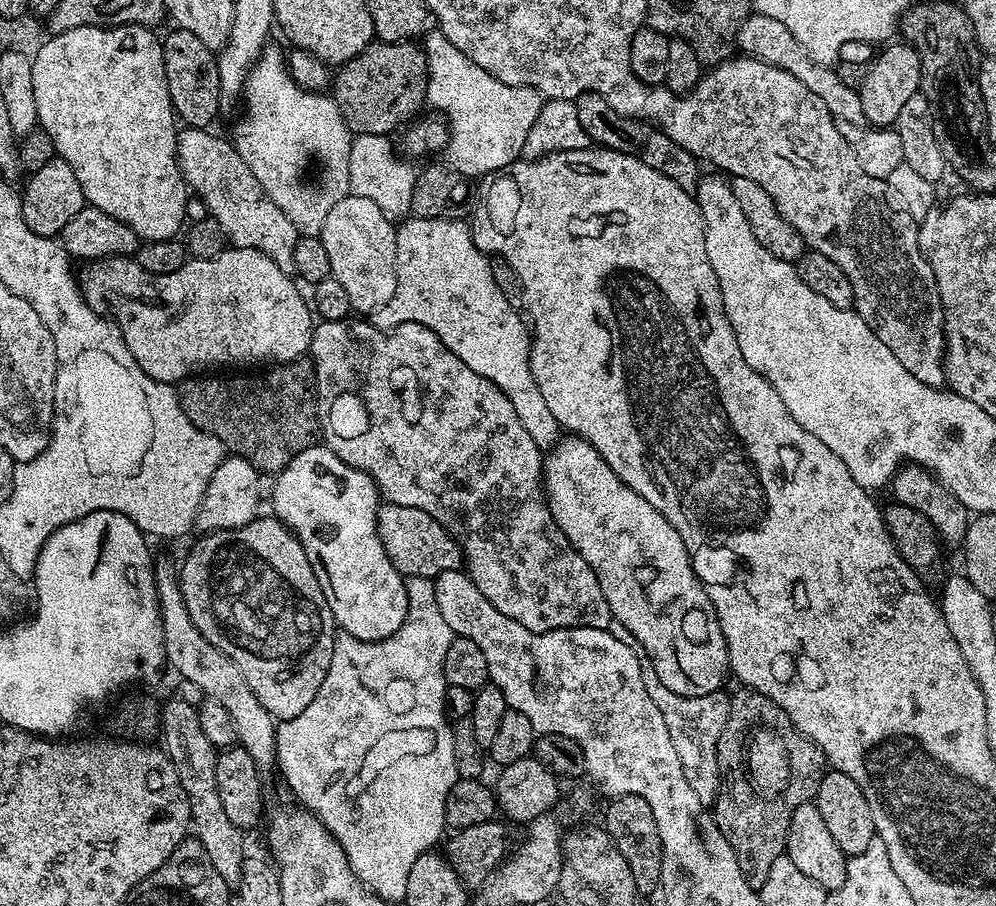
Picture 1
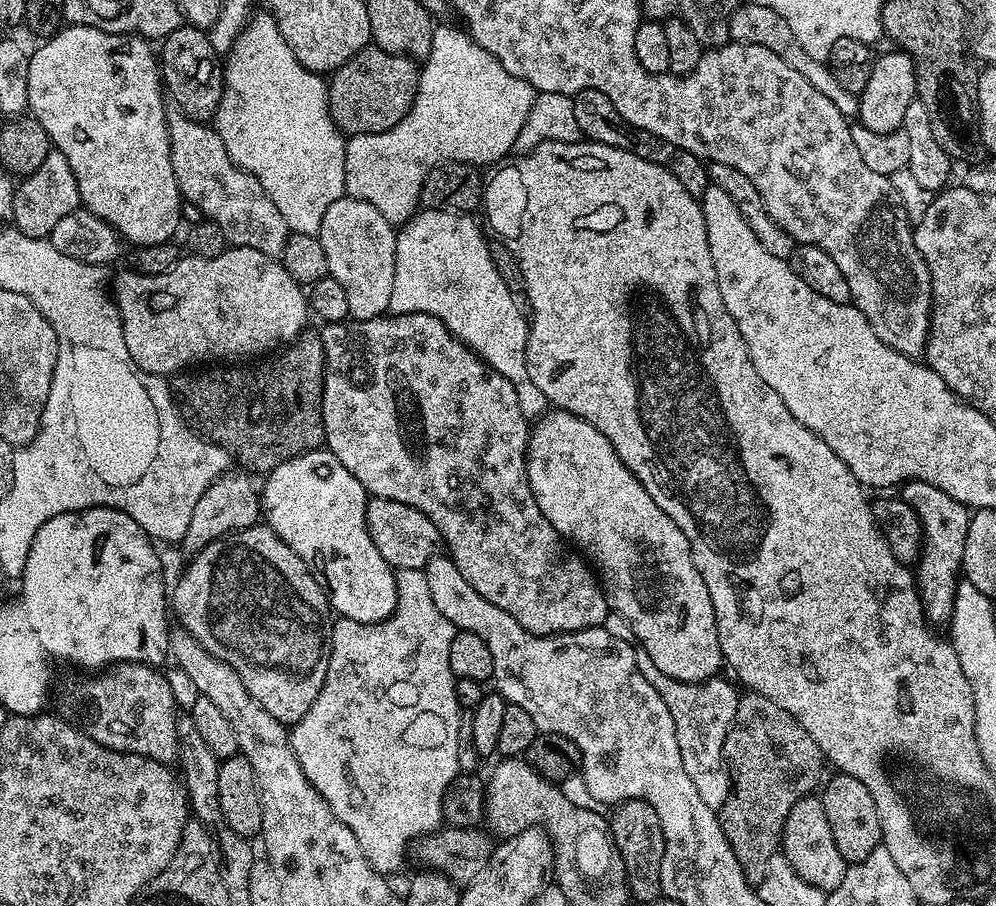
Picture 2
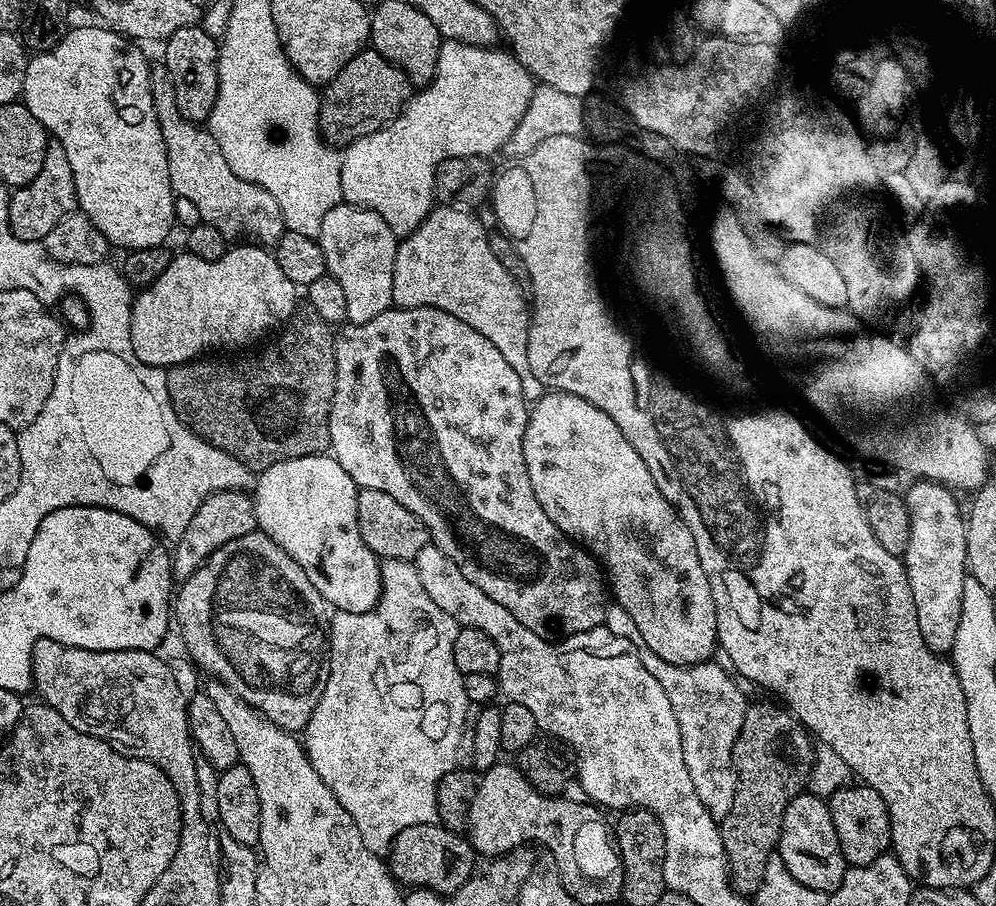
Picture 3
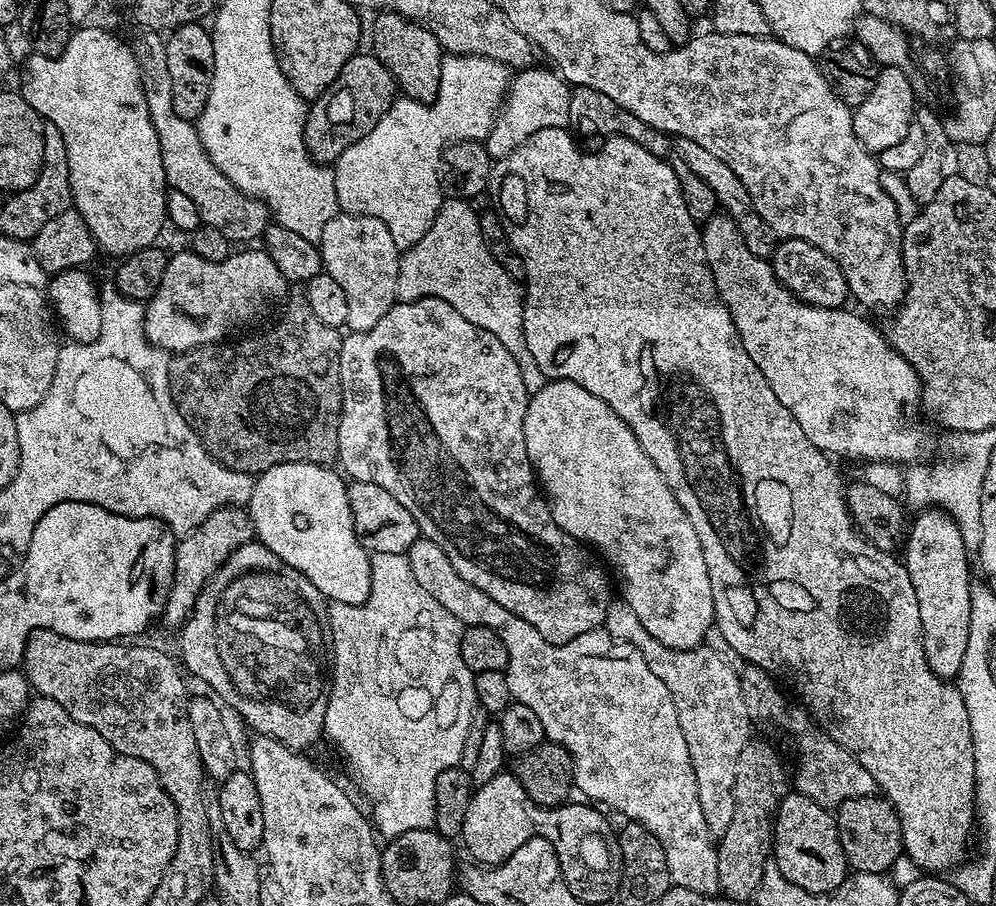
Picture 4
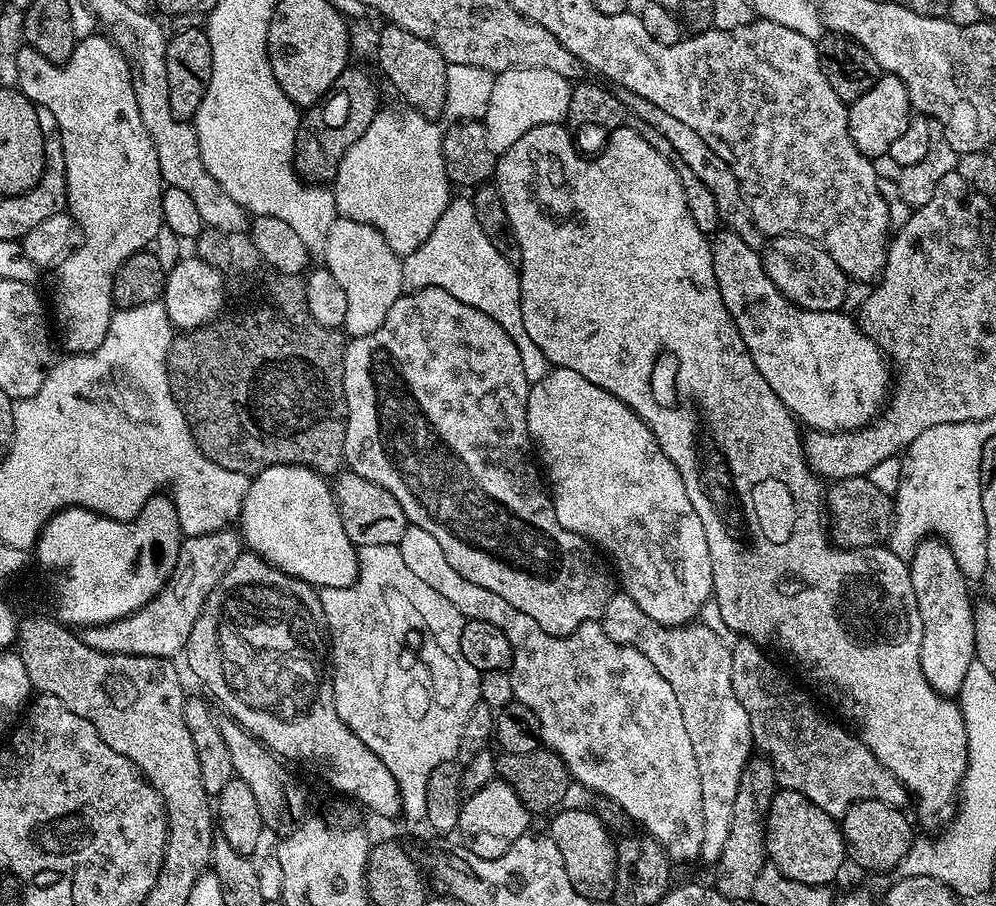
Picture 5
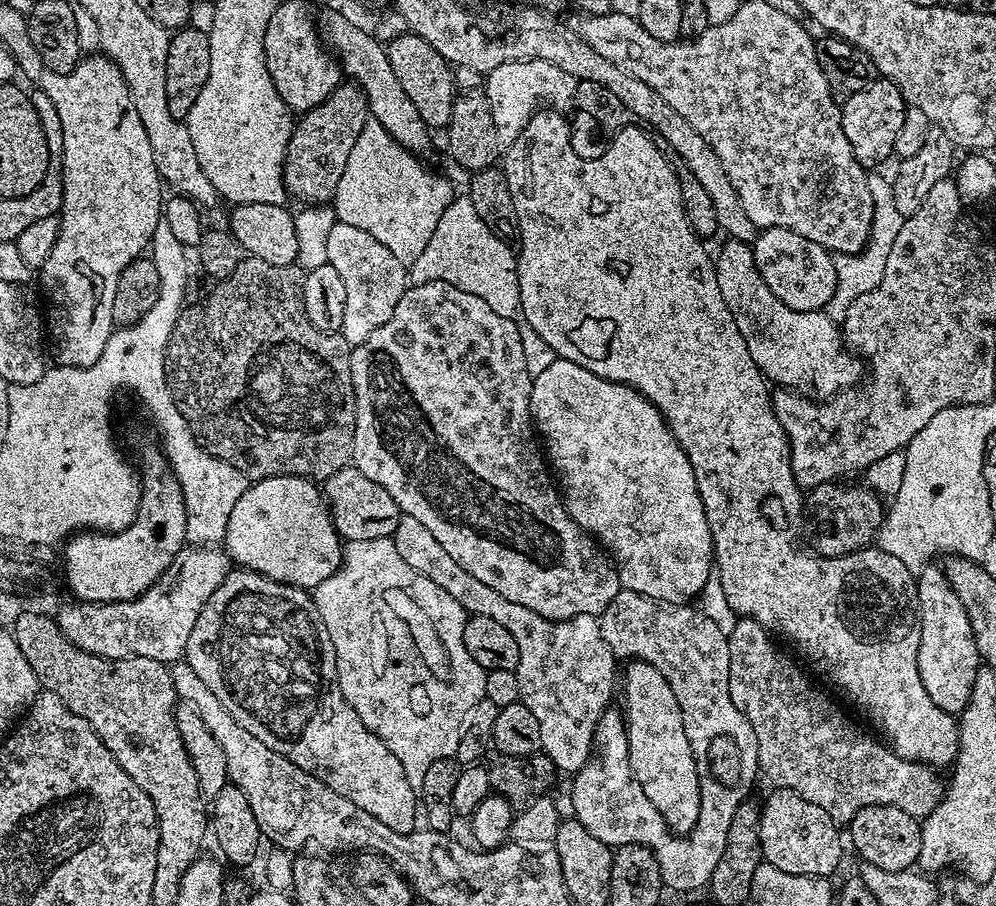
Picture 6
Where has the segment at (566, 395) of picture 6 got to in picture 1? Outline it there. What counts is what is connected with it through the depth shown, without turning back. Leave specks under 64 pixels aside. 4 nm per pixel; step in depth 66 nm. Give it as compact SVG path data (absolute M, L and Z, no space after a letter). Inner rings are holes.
M565 435L552 445L544 456L542 483L554 522L576 547L578 554L582 554L590 570L594 570L598 586L602 586L602 594L606 594L613 621L626 626L626 630L630 630L630 634L642 642L658 678L662 678L662 686L683 696L721 691L725 687L724 675L727 677L730 672L728 647L716 617L716 609L704 585L694 574L692 560L678 530L674 530L674 526L670 526L670 522L666 522L666 518L658 514L658 510L654 510L654 506L650 506L642 494L623 484L618 474L606 466L602 454L598 454L590 442L578 436Z

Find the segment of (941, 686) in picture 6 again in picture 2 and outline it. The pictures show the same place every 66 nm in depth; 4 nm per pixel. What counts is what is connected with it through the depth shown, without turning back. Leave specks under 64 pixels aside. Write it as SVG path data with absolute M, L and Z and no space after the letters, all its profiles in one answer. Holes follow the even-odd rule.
M921 480L907 481L898 495L911 506L914 514L918 514L924 531L924 547L914 565L916 588L920 591L924 616L933 626L947 625L954 614L956 588L962 579L970 510L962 502L950 498L946 490L938 490L938 486L930 486L930 482Z

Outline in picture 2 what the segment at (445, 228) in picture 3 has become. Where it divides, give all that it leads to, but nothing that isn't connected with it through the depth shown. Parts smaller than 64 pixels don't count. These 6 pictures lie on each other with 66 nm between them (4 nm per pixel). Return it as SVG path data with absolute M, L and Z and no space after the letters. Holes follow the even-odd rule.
M424 208L423 210L417 211L416 215L411 216L409 220L405 224L399 225L397 234L396 234L396 269L394 270L394 294L390 294L390 306L388 307L388 312L393 316L397 316L398 314L414 314L417 312L418 314L430 314L434 318L438 318L445 324L450 331L455 334L458 339L460 339L465 346L472 349L473 352L476 353L477 356L480 357L484 363L490 365L493 370L502 374L505 378L509 380L511 384L516 388L516 393L518 394L518 402L522 406L522 414L529 418L539 418L544 415L545 412L549 411L550 405L548 399L546 398L546 394L542 394L542 390L538 390L538 386L534 386L534 382L530 382L530 374L526 370L526 342L528 341L528 326L529 321L526 319L525 309L518 302L514 302L514 298L510 294L510 290L506 290L506 282L502 282L502 274L498 274L498 266L494 266L494 262L490 258L490 250L488 249L488 240L486 239L485 233L482 231L480 233L480 228L478 225L472 221L473 217L471 215L465 214L463 212L447 212L446 210L434 210L433 208Z

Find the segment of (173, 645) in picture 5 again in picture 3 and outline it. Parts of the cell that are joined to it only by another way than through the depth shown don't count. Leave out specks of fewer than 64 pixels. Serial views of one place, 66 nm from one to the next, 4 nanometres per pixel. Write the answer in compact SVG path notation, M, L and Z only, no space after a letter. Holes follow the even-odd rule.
M216 492L198 508L198 514L190 518L186 534L182 534L174 548L172 574L177 581L189 580L212 554L226 542L242 538L242 534L257 531L256 506L253 497L246 492Z

